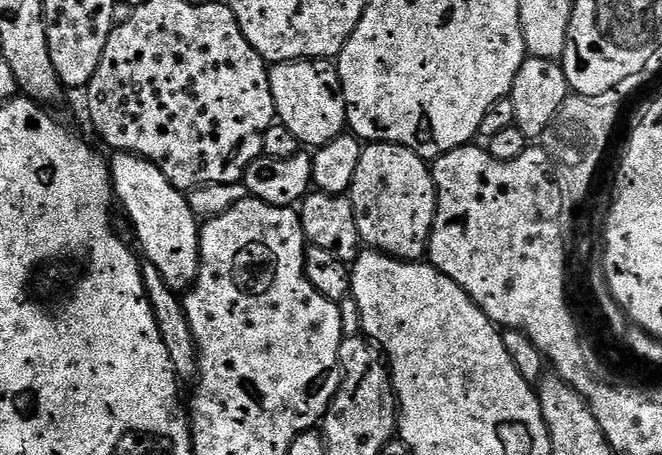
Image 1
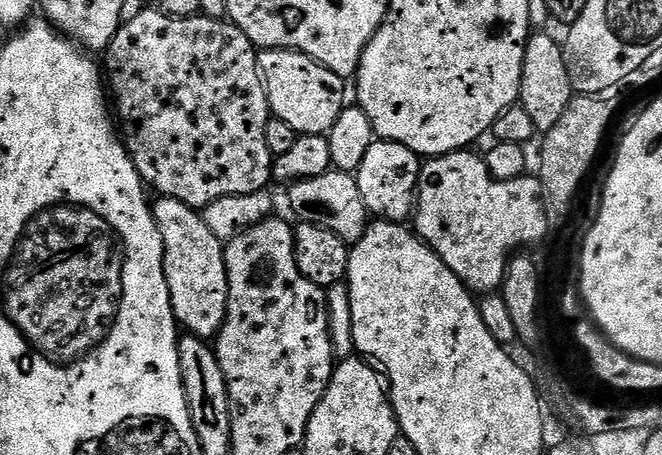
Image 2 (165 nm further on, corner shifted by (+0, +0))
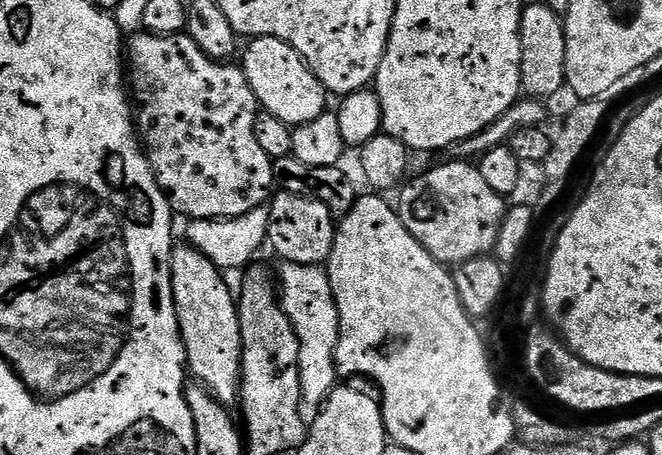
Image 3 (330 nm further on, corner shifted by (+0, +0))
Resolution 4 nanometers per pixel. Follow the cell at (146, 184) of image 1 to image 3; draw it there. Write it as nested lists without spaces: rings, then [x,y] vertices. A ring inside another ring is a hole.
[[[191,246],[173,247],[172,250],[172,293],[176,303],[176,317],[180,336],[184,339],[184,352],[188,355],[187,371],[192,372],[197,381],[203,384],[221,404],[232,406],[240,395],[240,363],[242,362],[242,334],[240,333],[240,313],[238,300],[224,281],[225,273],[206,258],[198,249]]]

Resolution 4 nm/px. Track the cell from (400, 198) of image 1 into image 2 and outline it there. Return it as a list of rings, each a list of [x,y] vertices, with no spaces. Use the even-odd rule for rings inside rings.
[[[373,140],[362,166],[354,173],[358,190],[362,190],[362,202],[366,202],[369,213],[381,220],[404,222],[413,215],[416,207],[416,194],[420,186],[421,157],[398,142]]]

